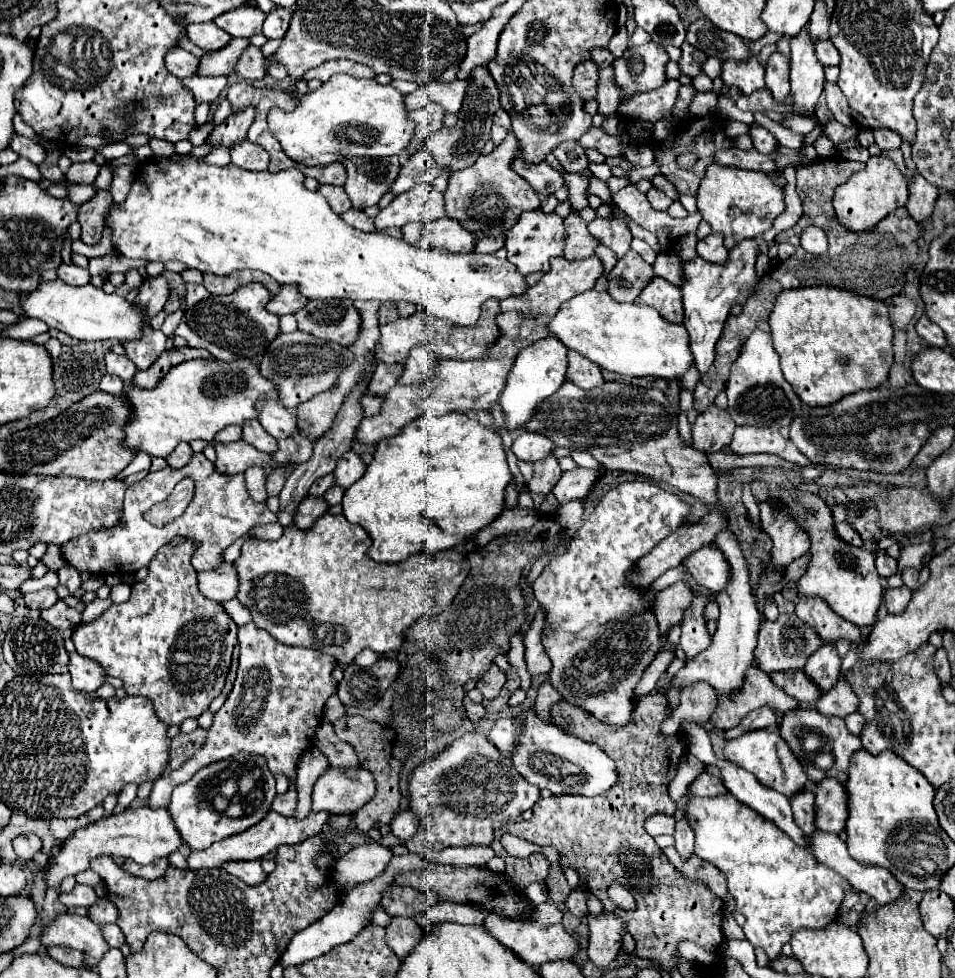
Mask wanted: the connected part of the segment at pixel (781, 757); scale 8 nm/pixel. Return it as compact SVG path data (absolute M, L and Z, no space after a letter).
M768 729L746 731L744 735L740 735L732 741L726 741L724 759L750 771L764 787L770 787L770 789L786 795L786 797L792 797L794 793L798 793L806 787L806 773L804 773L802 765L790 753L786 741L782 741L782 737L776 731L768 731Z

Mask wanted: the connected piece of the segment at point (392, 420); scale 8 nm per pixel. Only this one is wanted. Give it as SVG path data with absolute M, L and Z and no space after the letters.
M596 255L580 261L566 261L564 257L550 261L550 271L534 287L526 289L522 295L506 297L500 303L500 313L496 317L500 335L494 341L494 345L490 345L484 357L470 359L466 363L438 359L432 381L424 383L422 387L410 387L410 385L392 387L386 405L382 407L382 413L364 419L356 431L356 439L362 443L378 443L384 437L398 433L398 429L402 429L420 413L446 415L452 411L468 413L470 409L472 411L490 409L490 403L498 401L498 395L506 383L506 373L510 371L518 351L544 337L552 337L554 333L548 331L548 323L560 309L562 301L568 301L570 297L592 289L600 275L602 275L602 261Z

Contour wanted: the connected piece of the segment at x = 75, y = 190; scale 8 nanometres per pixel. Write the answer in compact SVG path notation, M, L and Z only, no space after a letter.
M62 183L68 189L68 199L72 199L74 203L82 205L82 201L88 201L90 197L94 197L94 187L92 185L78 185L78 183Z

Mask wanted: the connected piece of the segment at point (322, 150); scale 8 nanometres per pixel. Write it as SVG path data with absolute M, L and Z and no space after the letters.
M332 75L322 87L302 95L294 111L268 111L270 133L282 145L282 151L300 165L326 167L352 157L390 157L414 137L414 125L406 119L404 97L390 85L378 85L374 79L354 79L350 75Z

